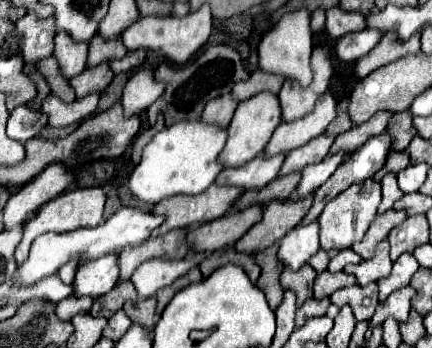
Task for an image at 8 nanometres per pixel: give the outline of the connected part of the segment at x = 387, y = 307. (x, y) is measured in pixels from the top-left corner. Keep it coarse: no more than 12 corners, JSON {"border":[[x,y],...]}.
{"border":[[411,285],[393,291],[377,305],[371,327],[387,317],[403,323],[409,317]]}

